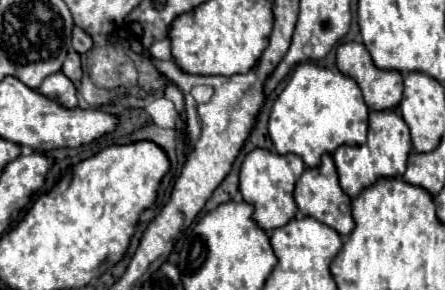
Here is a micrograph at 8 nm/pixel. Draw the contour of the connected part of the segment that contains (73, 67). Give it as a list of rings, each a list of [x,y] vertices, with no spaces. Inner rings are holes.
[[[73,48],[69,50],[69,54],[67,54],[67,58],[65,58],[63,72],[65,72],[65,76],[71,78],[75,84],[81,80],[81,74],[83,74],[83,70],[81,70],[81,58],[79,58],[79,54],[77,54]]]

